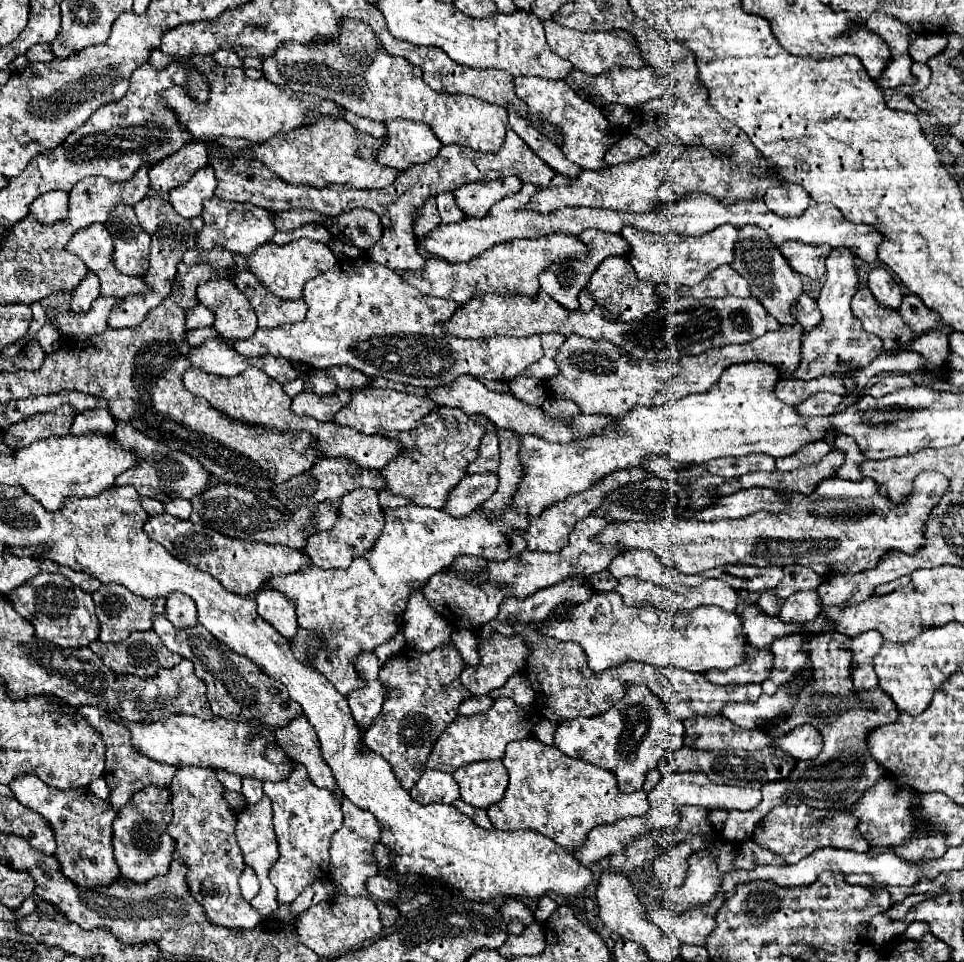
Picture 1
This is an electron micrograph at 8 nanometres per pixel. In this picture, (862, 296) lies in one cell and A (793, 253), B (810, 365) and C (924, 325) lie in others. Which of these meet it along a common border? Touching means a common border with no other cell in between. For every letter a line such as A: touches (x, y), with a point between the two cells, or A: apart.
A: apart
B: touches (861, 321)
C: touches (906, 322)

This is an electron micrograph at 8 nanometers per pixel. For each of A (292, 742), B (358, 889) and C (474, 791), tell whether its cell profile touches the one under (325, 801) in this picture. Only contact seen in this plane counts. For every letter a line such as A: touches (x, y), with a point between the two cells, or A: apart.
A: touches (305, 768)
B: touches (332, 834)
C: apart

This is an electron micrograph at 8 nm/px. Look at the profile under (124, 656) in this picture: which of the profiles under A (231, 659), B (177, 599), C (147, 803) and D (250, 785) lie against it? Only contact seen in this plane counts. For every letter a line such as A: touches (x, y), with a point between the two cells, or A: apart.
A: touches (165, 645)
B: apart
C: apart
D: apart

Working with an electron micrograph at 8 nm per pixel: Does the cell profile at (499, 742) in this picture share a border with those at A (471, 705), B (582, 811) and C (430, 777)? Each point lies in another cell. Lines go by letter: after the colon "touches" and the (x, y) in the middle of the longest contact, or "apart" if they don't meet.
A: touches (476, 712)
B: touches (513, 741)
C: touches (438, 770)

